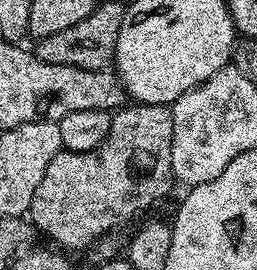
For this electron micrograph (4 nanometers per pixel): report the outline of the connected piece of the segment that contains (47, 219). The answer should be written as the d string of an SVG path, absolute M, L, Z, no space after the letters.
M129 103L112 113L110 134L94 150L70 152L61 150L46 166L46 174L34 198L30 202L27 215L37 233L49 236L57 249L65 253L91 249L105 239L115 228L131 222L135 216L143 217L147 208L152 208L174 185L172 175L172 143L174 142L174 122L172 109L167 104Z

